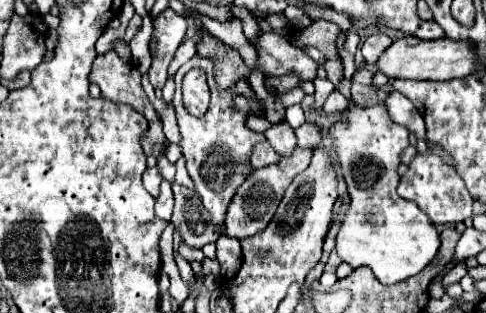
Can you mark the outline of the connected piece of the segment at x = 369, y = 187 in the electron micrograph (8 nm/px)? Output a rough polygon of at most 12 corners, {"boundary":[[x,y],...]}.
{"boundary":[[380,103],[330,133],[352,199],[340,259],[384,285],[420,273],[440,233],[396,193],[408,129]]}

